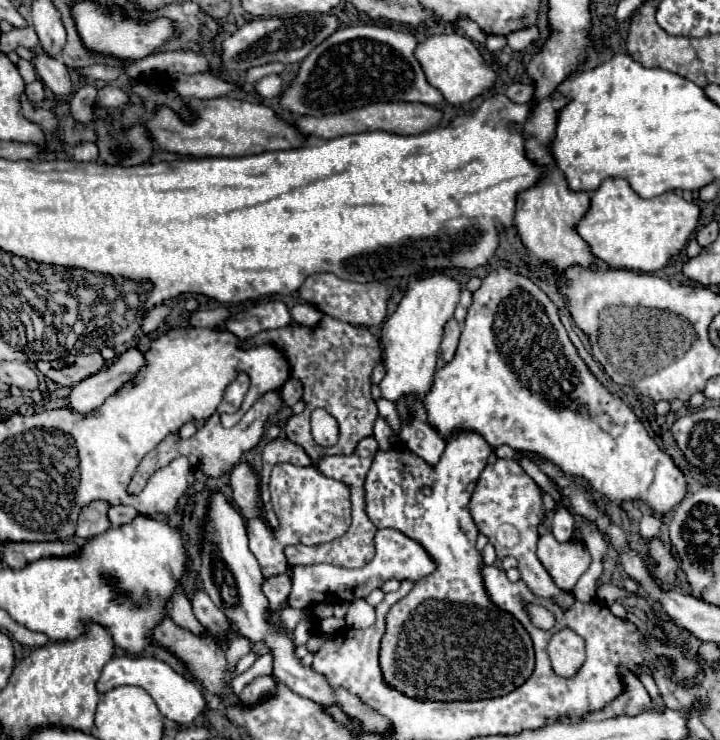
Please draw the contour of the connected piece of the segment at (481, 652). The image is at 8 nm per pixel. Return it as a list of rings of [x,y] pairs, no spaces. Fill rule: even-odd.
[[[463,430],[447,438],[445,452],[441,454],[437,464],[427,464],[405,446],[377,450],[365,480],[367,516],[371,518],[371,522],[377,528],[395,528],[405,536],[417,540],[439,564],[435,574],[417,580],[413,590],[403,600],[391,606],[379,654],[379,662],[383,666],[383,676],[387,678],[387,682],[399,686],[399,690],[403,690],[405,694],[415,694],[417,698],[479,700],[505,696],[521,686],[531,676],[535,666],[529,634],[515,618],[511,618],[511,614],[499,612],[491,604],[483,590],[483,578],[479,574],[479,566],[483,564],[481,554],[475,550],[479,530],[467,510],[467,502],[491,452],[493,448],[481,434]],[[421,486],[429,486],[431,494],[425,496],[421,492]]]

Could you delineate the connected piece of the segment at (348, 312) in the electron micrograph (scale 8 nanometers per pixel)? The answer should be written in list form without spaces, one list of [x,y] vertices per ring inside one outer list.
[[[313,274],[305,280],[305,284],[299,288],[299,294],[303,300],[319,308],[323,314],[329,314],[333,318],[339,318],[347,324],[361,324],[361,326],[375,326],[381,324],[387,312],[387,300],[391,296],[391,290],[379,282],[369,284],[357,284],[339,280],[333,274]]]

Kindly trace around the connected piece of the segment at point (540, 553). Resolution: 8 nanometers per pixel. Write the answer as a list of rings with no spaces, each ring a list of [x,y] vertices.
[[[543,532],[537,544],[537,558],[553,578],[553,582],[561,588],[571,592],[581,578],[583,572],[587,572],[591,564],[589,550],[581,542],[555,542],[551,532]]]

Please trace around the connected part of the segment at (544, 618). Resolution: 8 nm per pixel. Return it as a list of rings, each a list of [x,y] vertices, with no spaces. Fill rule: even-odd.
[[[527,604],[527,614],[529,614],[531,622],[541,630],[551,630],[555,624],[555,616],[539,604]]]

